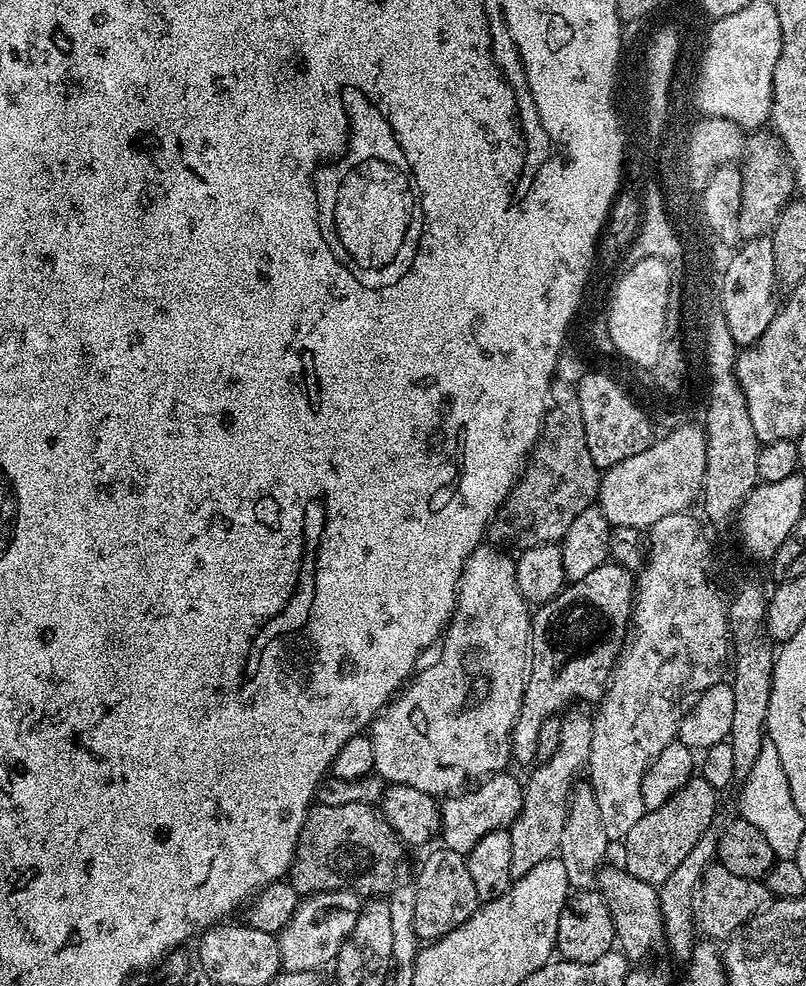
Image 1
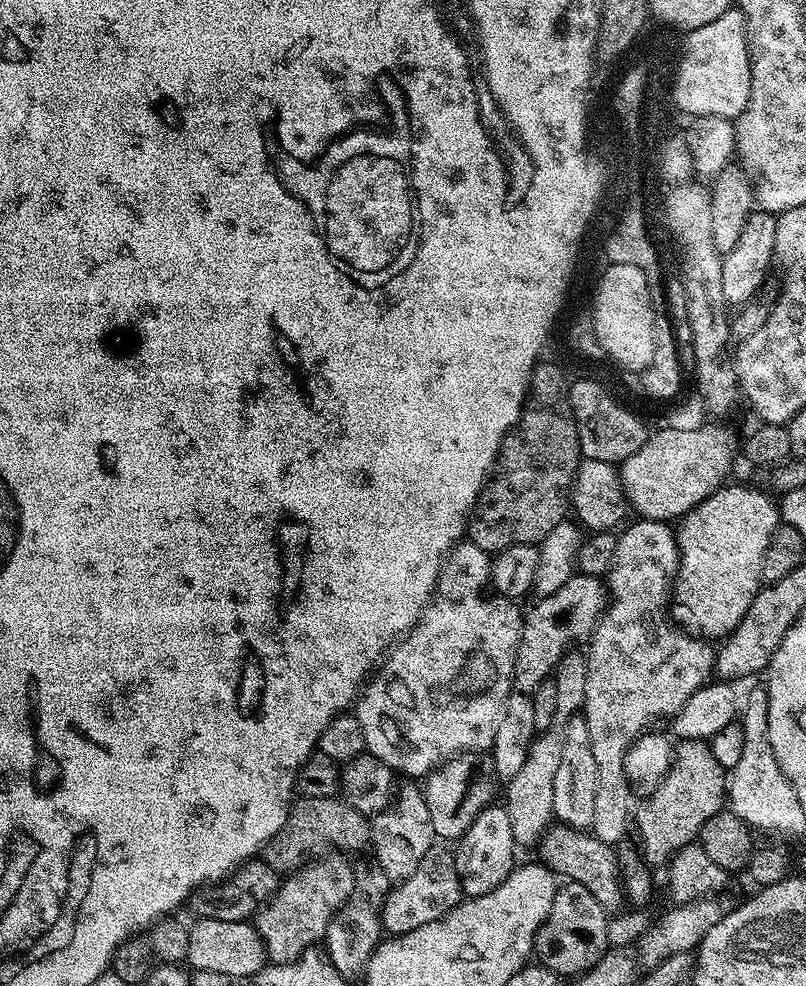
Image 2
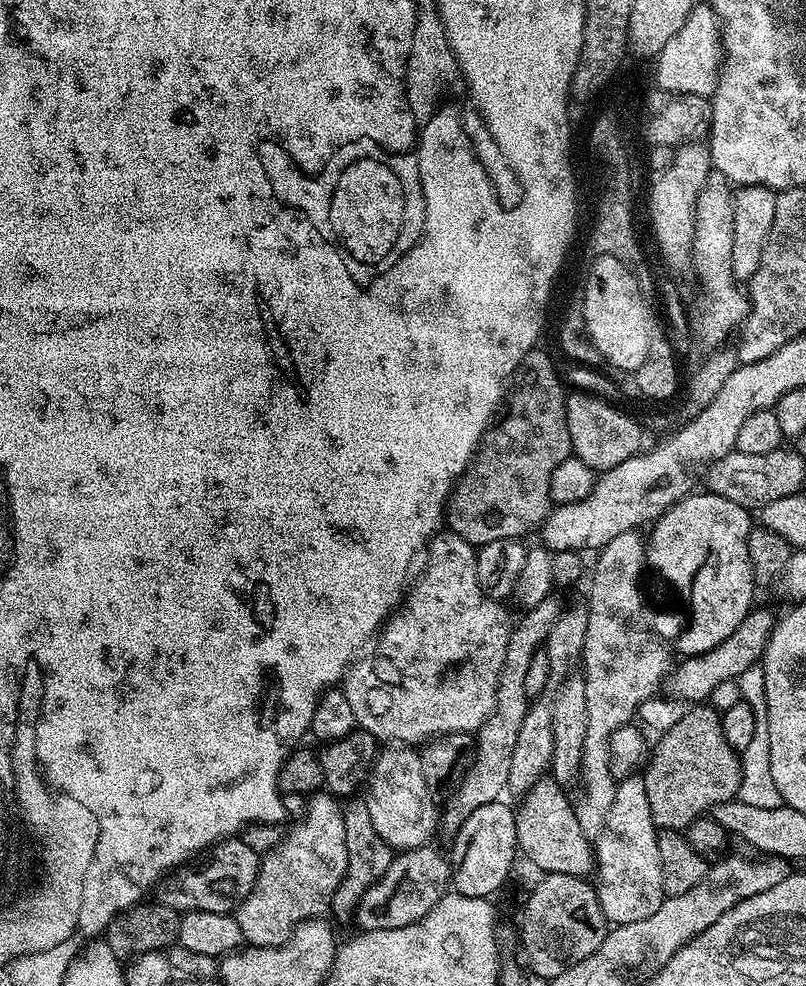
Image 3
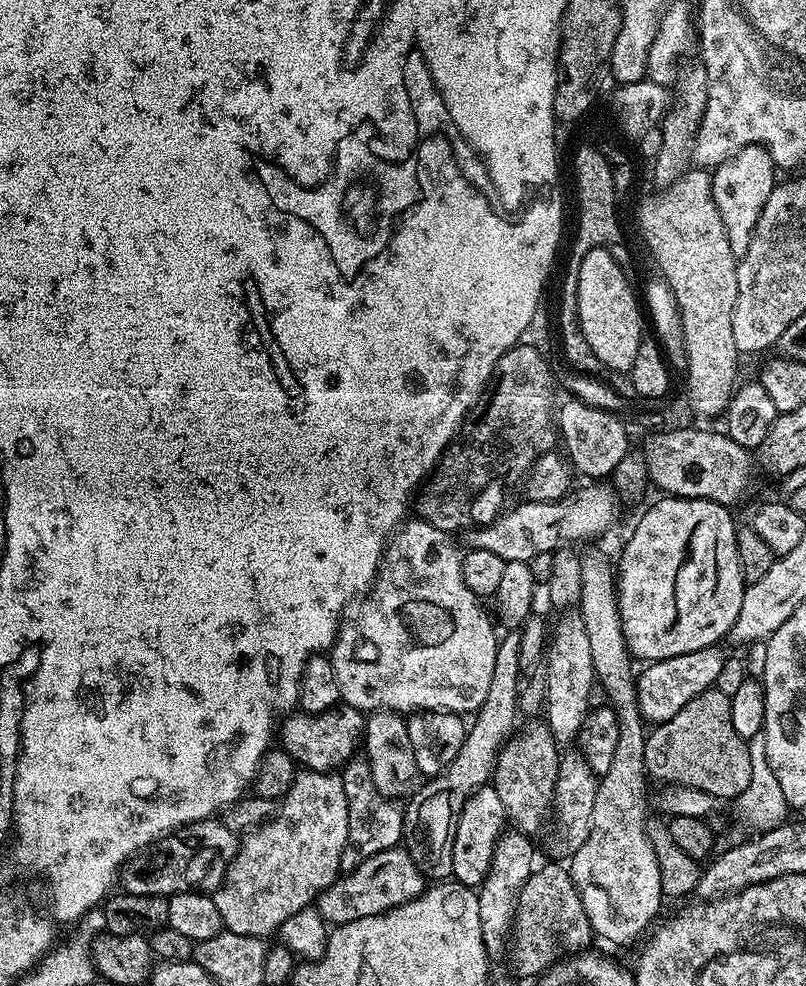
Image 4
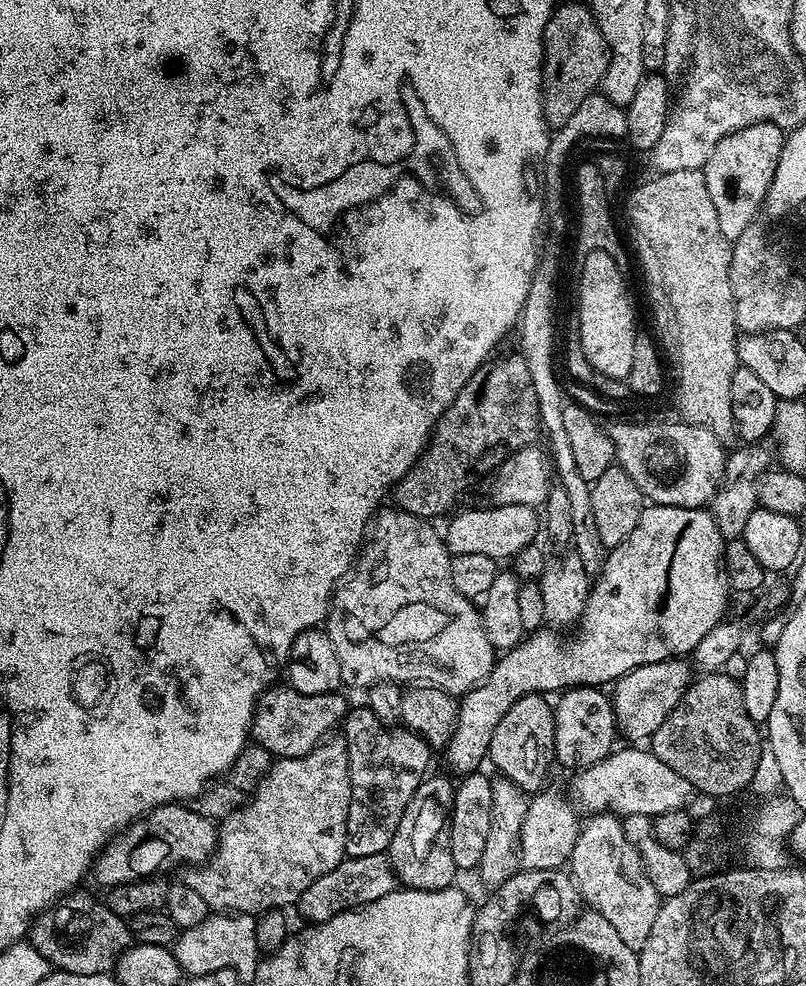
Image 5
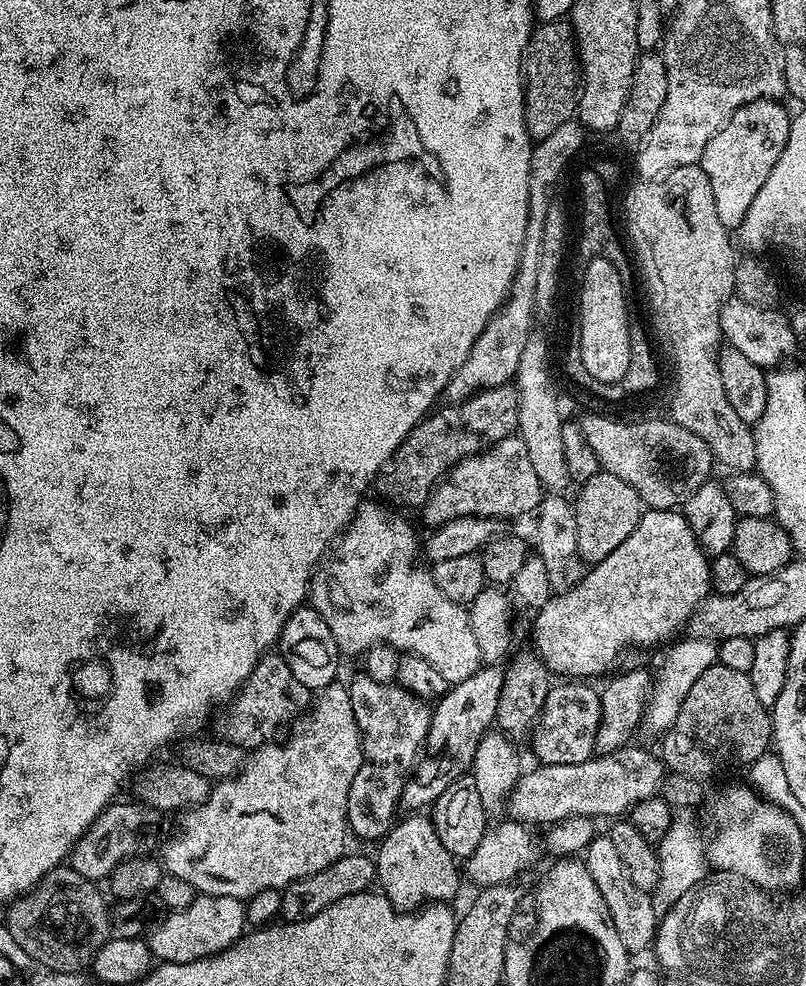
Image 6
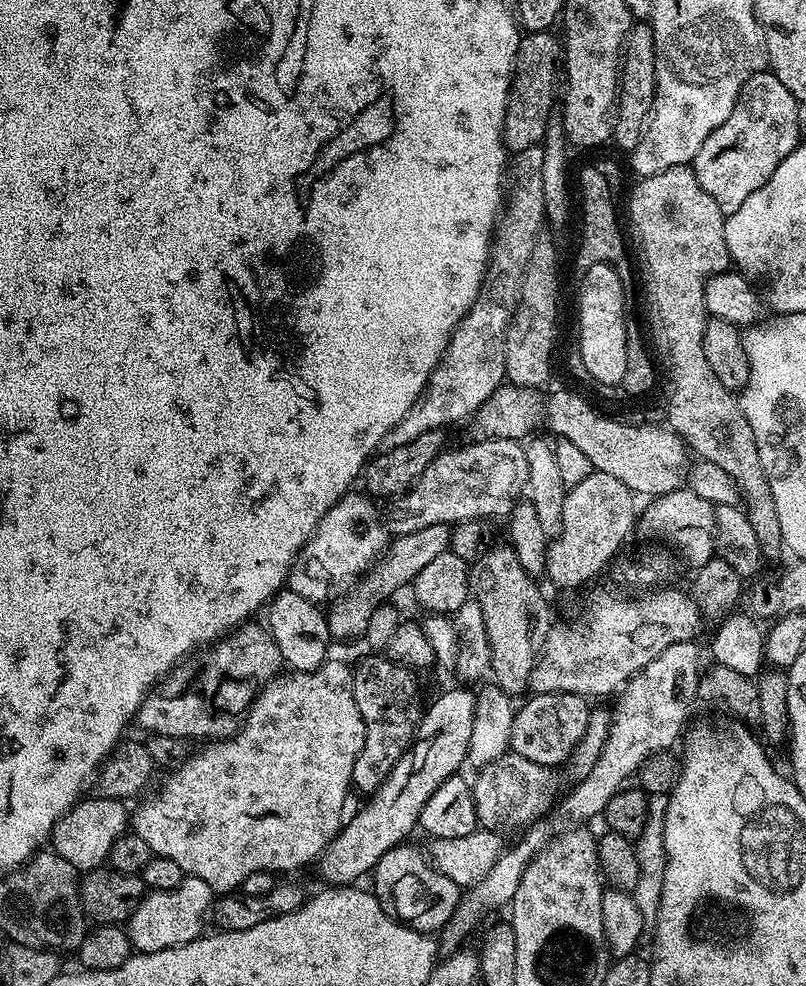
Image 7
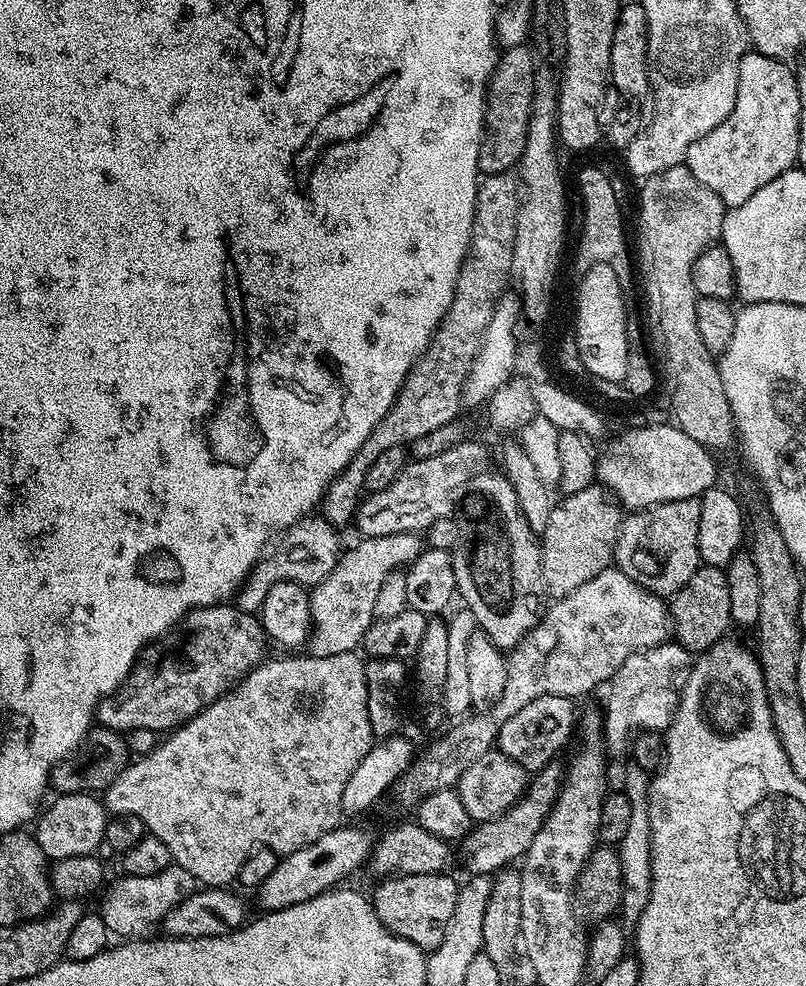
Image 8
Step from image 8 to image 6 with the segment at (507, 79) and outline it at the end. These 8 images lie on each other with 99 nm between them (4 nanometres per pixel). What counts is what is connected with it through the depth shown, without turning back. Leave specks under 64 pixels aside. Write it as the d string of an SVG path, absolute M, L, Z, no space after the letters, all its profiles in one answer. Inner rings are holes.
M567 19L537 23L526 42L523 66L526 130L533 141L537 141L554 134L554 130L558 130L558 126L562 126L562 122L573 119L578 112L578 97L582 91L580 54L576 51L576 36L572 33L571 23Z

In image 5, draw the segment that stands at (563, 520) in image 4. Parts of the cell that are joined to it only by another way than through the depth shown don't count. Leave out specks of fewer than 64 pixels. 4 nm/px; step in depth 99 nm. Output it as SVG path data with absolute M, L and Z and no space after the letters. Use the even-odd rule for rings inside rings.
M497 504L487 507L468 508L465 512L457 511L447 521L449 524L448 532L446 531L446 543L452 556L486 554L486 558L494 558L497 562L511 561L523 548L530 546L537 539L536 531L542 528L541 517L540 520L536 517L537 509L513 504Z

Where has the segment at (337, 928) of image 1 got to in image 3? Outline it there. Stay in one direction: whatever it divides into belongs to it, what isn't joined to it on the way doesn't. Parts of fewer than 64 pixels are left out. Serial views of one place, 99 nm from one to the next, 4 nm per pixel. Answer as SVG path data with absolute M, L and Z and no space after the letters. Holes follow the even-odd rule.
M321 790L307 797L306 807L297 820L300 821L289 830L288 836L286 832L279 844L263 853L254 890L250 890L250 894L246 894L244 901L236 908L234 915L244 935L245 945L253 948L277 948L279 944L286 943L293 930L302 922L323 917L331 909L334 894L348 872L346 826L341 801Z

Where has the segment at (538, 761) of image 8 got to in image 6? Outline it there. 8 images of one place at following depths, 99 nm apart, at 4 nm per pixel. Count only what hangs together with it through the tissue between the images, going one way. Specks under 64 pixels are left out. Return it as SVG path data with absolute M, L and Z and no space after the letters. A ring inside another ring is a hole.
M556 682L546 694L546 702L530 733L532 752L540 764L570 766L586 762L597 755L596 739L602 722L600 693L588 682ZM560 683L560 684L556 684Z

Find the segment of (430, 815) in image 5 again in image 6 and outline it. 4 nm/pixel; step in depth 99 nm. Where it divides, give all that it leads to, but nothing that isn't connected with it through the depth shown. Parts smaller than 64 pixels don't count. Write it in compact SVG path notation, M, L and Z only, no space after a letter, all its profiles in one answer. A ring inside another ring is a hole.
M408 814L403 818L397 819L393 823L392 829L384 835L384 839L379 841L377 852L374 852L374 859L376 862L376 880L378 881L379 891L386 897L386 899L393 904L397 912L414 912L430 904L439 904L441 902L452 902L456 896L456 891L460 888L460 876L462 880L462 872L456 869L458 864L457 857L452 856L447 850L446 846L442 846L442 841L438 839L438 830L434 830L431 819L424 814Z

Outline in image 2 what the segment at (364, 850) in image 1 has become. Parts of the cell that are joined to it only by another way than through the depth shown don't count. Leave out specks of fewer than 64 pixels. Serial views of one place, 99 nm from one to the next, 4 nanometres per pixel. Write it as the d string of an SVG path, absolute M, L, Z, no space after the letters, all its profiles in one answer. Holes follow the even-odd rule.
M297 795L286 818L286 826L265 846L262 859L275 872L291 874L305 864L323 858L333 850L341 853L360 852L369 847L372 839L372 826L369 817L364 816L354 806L342 798L306 798Z

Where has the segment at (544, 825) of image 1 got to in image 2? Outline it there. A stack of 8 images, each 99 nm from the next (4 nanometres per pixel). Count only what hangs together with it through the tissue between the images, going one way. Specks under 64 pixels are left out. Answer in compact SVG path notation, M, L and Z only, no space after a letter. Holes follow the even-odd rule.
M576 650L569 651L568 655L561 658L560 665L556 667L554 673L558 690L558 710L554 722L533 740L530 750L526 754L526 762L522 765L522 770L518 770L518 774L514 774L514 778L507 781L508 801L506 801L506 807L510 814L510 826L514 830L514 842L521 849L535 849L553 823L554 774L558 771L558 765L562 759L564 725L584 707L587 673L588 661L581 653L579 656Z

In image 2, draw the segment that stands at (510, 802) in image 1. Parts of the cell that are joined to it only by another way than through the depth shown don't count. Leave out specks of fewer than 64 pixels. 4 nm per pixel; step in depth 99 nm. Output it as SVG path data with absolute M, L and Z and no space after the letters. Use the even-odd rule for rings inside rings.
M461 752L429 772L423 781L422 791L426 810L430 810L430 826L434 826L436 837L441 841L459 841L466 830L470 830L474 818L478 818L478 814L495 801L492 799L496 796L496 784L498 780L494 775L491 755L483 752Z

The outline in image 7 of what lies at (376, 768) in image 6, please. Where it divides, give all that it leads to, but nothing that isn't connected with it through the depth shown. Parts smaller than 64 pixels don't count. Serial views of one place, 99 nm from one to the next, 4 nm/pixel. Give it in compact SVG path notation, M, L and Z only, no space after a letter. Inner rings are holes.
M368 654L352 668L354 702L358 702L358 714L366 726L364 749L354 762L352 788L360 794L377 792L384 779L394 770L398 758L416 739L416 725L420 723L420 684L413 669L397 664L384 654Z

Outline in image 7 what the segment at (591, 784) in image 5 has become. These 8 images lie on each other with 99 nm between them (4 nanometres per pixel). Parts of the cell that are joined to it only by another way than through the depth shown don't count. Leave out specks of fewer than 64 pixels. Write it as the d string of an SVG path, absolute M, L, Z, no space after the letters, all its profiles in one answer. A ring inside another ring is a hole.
M509 751L508 755L490 762L475 773L476 780L471 781L474 794L474 810L476 822L484 830L505 830L504 828L527 829L535 824L553 807L552 795L556 792L556 780L553 769L538 766L538 762L530 762L530 758L522 758L517 752Z

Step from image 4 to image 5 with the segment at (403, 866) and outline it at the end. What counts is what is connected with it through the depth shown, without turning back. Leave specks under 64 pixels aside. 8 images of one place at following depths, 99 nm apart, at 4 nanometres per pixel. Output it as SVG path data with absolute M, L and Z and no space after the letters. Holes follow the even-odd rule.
M387 855L348 856L330 874L322 874L318 882L310 882L300 896L298 909L309 925L325 924L330 918L348 912L351 908L361 908L370 902L378 902L386 894L397 891L396 872L392 869Z

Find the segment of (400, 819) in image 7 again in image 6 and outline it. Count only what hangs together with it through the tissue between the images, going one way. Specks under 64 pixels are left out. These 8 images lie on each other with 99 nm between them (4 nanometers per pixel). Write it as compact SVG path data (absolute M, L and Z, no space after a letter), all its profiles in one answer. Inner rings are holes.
M484 664L477 672L470 674L470 678L451 685L447 694L435 701L427 743L432 753L421 755L408 777L400 799L401 809L412 814L431 809L438 797L446 794L446 786L450 786L450 782L459 776L469 775L478 742L482 742L484 735L495 725L503 682L504 668L501 665Z

